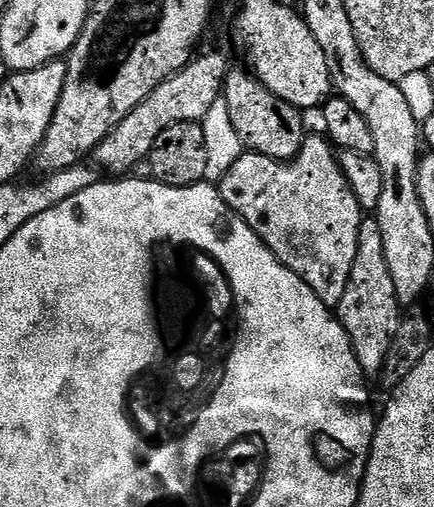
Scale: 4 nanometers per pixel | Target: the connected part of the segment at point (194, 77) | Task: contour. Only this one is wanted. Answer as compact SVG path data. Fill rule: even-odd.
M208 53L205 57L193 56L186 67L182 67L173 77L166 79L156 90L134 111L102 139L102 143L94 151L95 164L108 175L128 175L136 164L147 162L150 151L154 147L154 139L166 131L166 127L174 127L174 123L187 121L203 122L209 116L216 101L221 100L224 81L228 78L230 64L224 53Z

